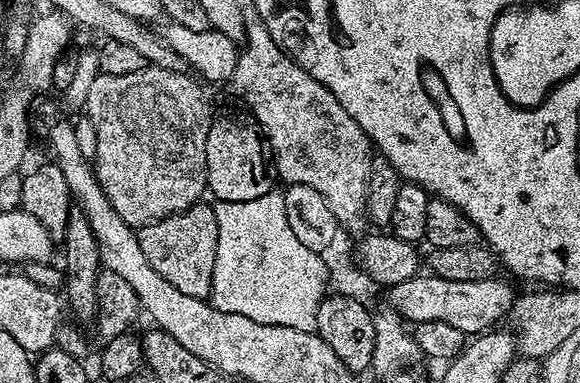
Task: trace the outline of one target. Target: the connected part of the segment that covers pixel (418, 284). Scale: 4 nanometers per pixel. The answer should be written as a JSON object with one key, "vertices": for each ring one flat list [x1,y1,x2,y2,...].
{"vertices":[[420,273,409,277,409,281,401,281,390,288,390,306,406,321,414,325,421,321,446,321,461,329,468,337,482,335,494,328,499,318,510,312,517,298,514,291,502,277,485,281,445,281,430,273]]}

